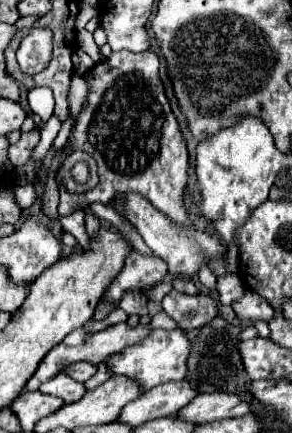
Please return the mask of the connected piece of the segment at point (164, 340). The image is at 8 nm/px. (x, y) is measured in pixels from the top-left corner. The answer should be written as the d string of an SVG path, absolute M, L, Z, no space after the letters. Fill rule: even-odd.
M155 329L143 343L129 347L129 351L123 351L123 353L107 359L107 367L109 367L111 375L123 375L123 377L133 379L139 385L139 391L145 393L145 391L153 389L155 385L185 379L187 355L189 355L189 341L183 331Z

